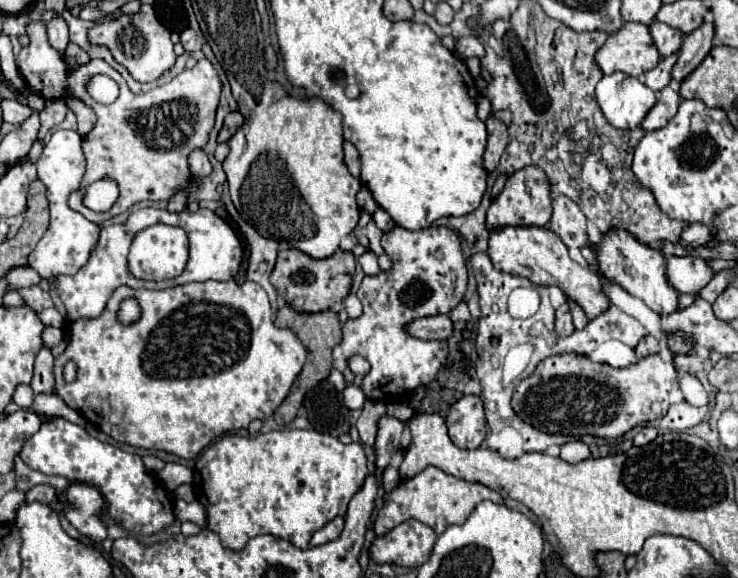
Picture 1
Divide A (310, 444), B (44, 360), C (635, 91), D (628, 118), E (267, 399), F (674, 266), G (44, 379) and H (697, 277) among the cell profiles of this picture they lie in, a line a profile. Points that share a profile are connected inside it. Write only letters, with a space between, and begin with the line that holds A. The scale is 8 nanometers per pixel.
A
B G
C D
E
F H

